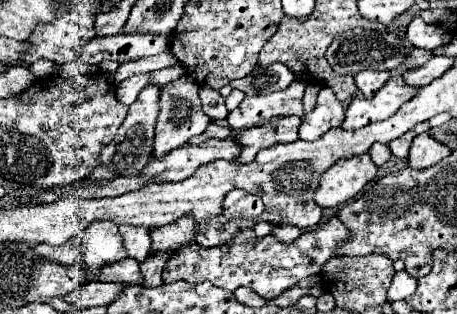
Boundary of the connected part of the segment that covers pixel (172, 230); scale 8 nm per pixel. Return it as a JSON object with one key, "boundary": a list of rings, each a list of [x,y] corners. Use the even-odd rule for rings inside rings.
{"boundary":[[[185,216],[177,224],[171,224],[169,228],[157,228],[151,230],[151,240],[153,240],[153,250],[167,250],[173,254],[173,248],[179,248],[181,244],[193,242],[195,236],[195,224],[191,216]]]}

